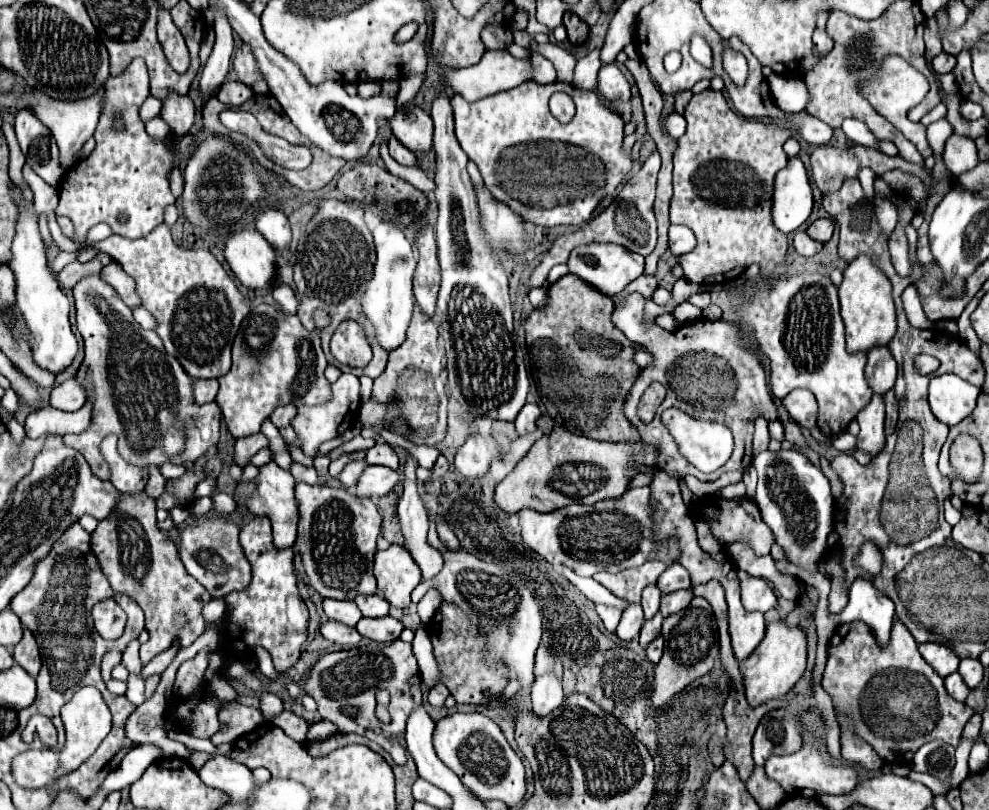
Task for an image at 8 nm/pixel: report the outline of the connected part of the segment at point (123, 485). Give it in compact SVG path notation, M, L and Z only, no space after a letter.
M107 435L101 441L101 455L105 457L105 461L109 463L109 469L111 469L109 481L121 493L141 493L145 489L149 471L123 461L123 457L117 453L117 435Z

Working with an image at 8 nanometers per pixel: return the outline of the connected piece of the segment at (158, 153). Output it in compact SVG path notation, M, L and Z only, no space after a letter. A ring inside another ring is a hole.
M137 57L133 61L133 65L129 65L119 77L109 77L105 83L105 97L103 97L103 109L101 109L101 117L97 123L97 129L93 133L95 139L95 149L93 153L83 159L77 161L63 177L61 185L59 185L59 207L57 207L57 215L65 215L73 221L75 227L75 243L83 245L87 239L87 231L97 225L97 223L107 223L111 227L111 231L115 235L127 237L127 239L139 239L145 237L153 227L157 227L159 223L163 223L163 211L167 205L175 203L175 197L171 195L169 189L169 175L173 171L173 167L179 167L183 159L189 157L189 153L193 151L193 135L185 135L179 145L169 145L167 141L155 141L145 133L145 125L139 119L139 107L141 103L149 97L149 75L147 75L147 65L141 57ZM115 113L119 113L123 117L125 127L121 131L113 129L113 117Z

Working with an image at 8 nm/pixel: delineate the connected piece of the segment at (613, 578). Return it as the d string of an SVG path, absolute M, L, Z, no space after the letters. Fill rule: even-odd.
M649 561L637 569L627 569L621 573L599 573L599 583L607 587L613 595L629 601L629 603L639 603L641 601L641 591L647 585L657 583L659 575L667 569L663 561Z

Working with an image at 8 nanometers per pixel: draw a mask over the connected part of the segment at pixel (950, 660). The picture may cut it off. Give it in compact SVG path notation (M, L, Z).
M921 643L919 645L919 653L923 655L923 659L941 675L947 677L951 673L957 671L959 667L959 657L945 645L939 643Z

